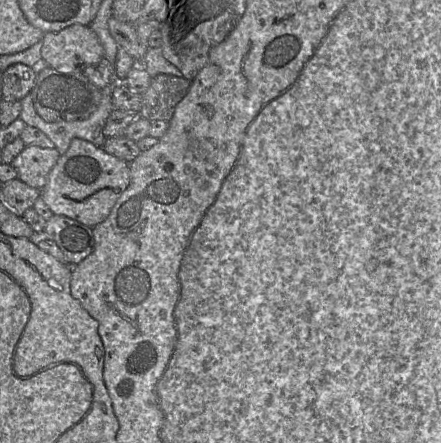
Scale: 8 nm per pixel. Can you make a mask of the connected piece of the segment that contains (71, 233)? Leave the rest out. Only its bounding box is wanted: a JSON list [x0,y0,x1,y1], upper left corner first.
[44,215,93,266]

